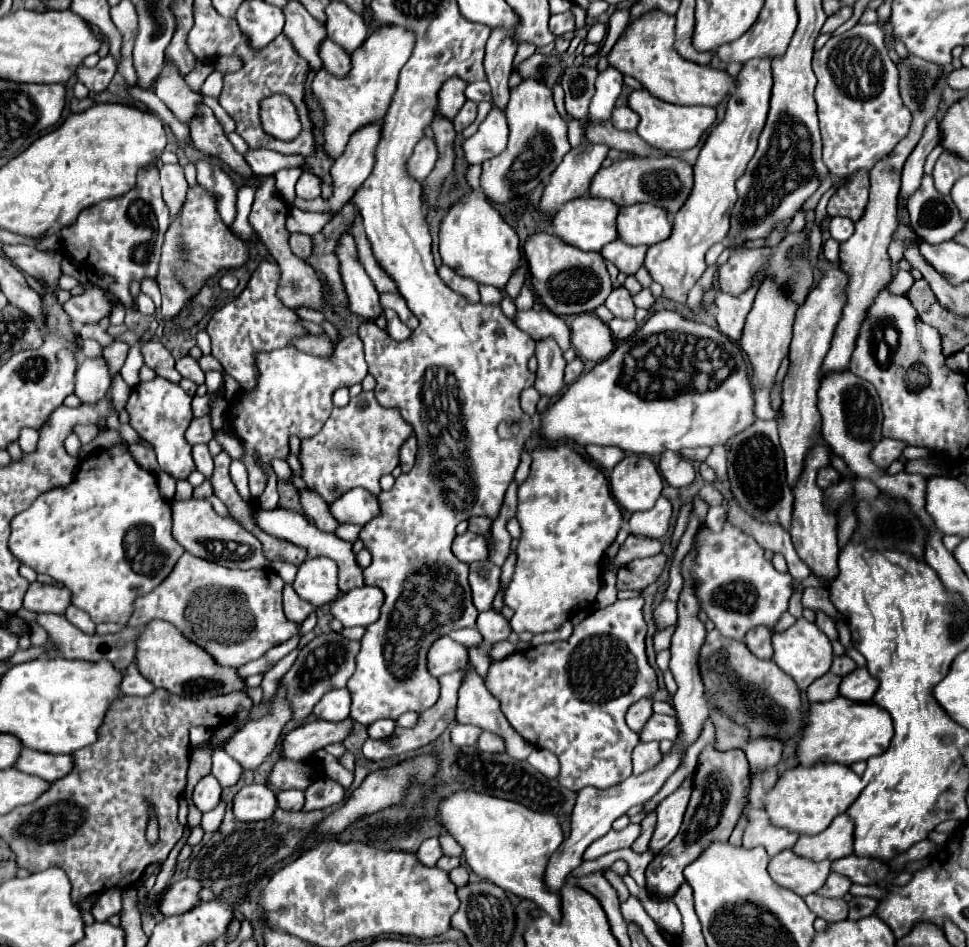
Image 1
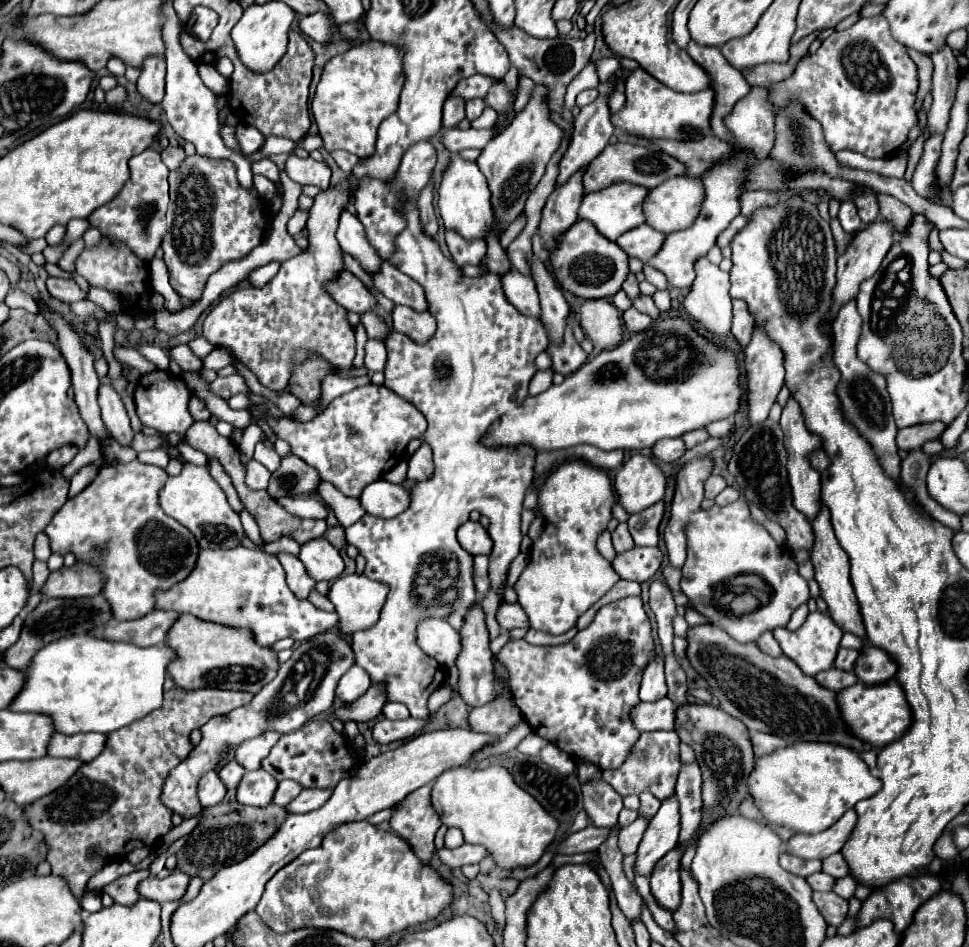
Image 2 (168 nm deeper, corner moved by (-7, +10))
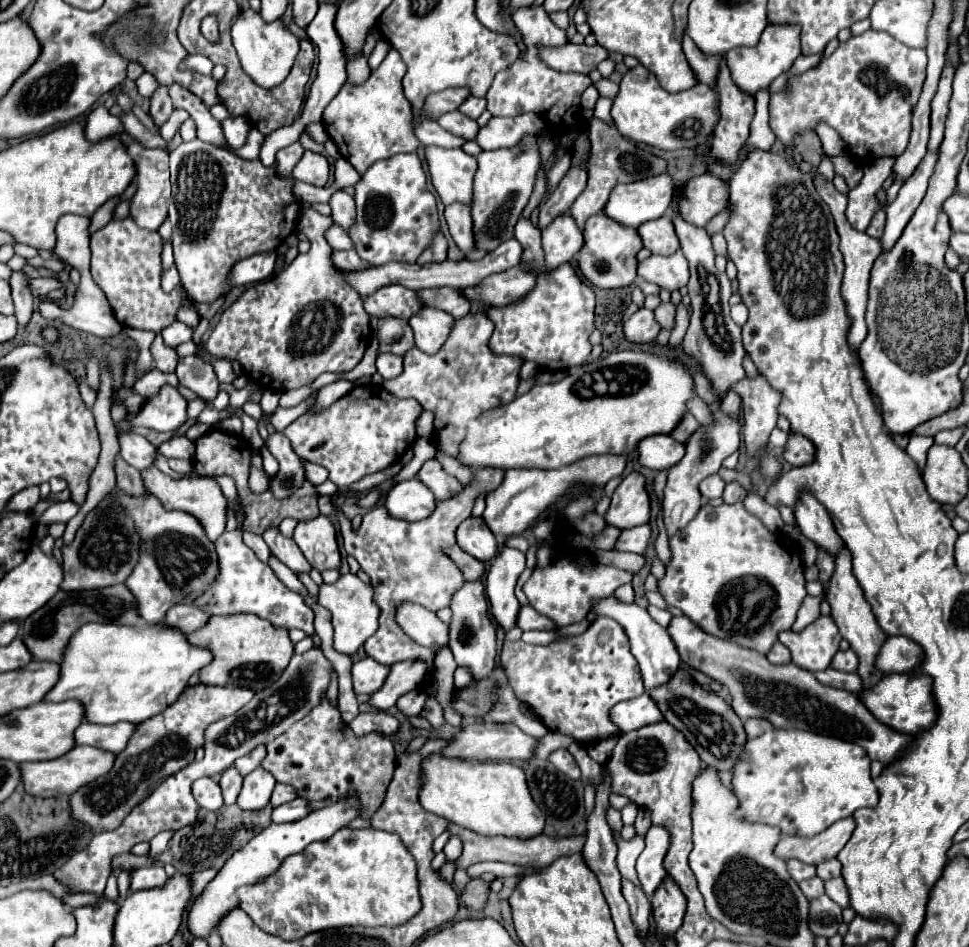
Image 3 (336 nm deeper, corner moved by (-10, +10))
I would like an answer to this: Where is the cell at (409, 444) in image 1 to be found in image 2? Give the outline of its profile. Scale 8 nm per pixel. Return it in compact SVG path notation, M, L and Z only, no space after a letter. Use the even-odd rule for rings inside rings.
M422 444L408 462L408 480L414 480L414 482L428 480L432 476L432 470L434 470L432 450L428 444Z

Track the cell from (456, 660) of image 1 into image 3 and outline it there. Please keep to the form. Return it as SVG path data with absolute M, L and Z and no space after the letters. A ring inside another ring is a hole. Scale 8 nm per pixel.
M409 602L405 606L399 606L397 624L411 640L435 652L449 644L449 626L443 624L435 612L429 612L419 604Z

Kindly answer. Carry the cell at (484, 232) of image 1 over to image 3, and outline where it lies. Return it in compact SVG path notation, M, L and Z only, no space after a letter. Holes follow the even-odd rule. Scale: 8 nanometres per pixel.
M427 146L427 164L431 182L445 206L449 204L473 204L473 176L477 172L477 160L463 150L447 150Z

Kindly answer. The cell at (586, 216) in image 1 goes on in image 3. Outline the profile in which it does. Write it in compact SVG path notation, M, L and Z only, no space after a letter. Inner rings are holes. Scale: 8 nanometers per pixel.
M661 174L661 176L653 176L653 178L639 180L639 182L629 182L629 184L617 184L609 194L603 214L609 216L611 220L619 222L621 226L637 228L643 222L657 220L657 218L665 216L671 200L673 200L673 194L675 194L675 182L671 180L669 174Z

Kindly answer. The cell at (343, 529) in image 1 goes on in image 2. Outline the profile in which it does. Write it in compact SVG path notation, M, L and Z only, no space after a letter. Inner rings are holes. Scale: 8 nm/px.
M320 480L320 486L318 486L316 494L334 510L338 522L344 528L352 526L354 522L358 522L366 514L366 510L360 506L360 500L358 498L348 498L344 494L340 494L330 482Z

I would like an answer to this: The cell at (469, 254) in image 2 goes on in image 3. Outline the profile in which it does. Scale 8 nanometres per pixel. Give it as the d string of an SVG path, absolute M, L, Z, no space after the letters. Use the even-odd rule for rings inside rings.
M463 204L447 206L445 208L445 220L449 226L449 232L459 246L463 254L469 254L475 250L475 236L473 236L473 220L471 220L471 210Z

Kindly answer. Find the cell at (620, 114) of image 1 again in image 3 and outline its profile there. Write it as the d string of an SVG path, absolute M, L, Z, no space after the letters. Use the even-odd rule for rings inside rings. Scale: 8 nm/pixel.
M603 78L601 82L595 82L595 88L599 90L599 94L603 96L603 98L615 98L617 94L619 94L619 86L615 84L615 82L611 82L611 80L607 80L607 78Z

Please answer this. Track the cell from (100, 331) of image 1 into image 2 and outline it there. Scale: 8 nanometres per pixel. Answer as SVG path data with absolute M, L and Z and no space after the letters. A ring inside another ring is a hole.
M115 347L114 355L121 363L138 369L141 375L157 369L156 365L147 361L139 352L131 347Z

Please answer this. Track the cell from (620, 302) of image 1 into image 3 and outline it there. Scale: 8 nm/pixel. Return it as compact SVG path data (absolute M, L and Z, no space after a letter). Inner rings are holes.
M661 302L655 310L655 320L663 326L663 328L673 328L675 326L675 306L673 304L665 304Z

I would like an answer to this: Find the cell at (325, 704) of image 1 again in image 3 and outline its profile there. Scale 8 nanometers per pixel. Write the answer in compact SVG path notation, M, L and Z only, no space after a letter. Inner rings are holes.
M371 658L357 660L351 668L355 694L373 694L373 692L377 692L383 686L389 670L391 670L389 666L379 666L379 662L375 662Z

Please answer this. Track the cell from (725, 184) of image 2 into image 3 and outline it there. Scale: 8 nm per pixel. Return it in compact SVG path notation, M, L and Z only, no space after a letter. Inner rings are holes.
M681 250L671 256L649 256L647 260L639 262L637 274L647 282L667 288L669 292L679 290L689 282L689 266Z

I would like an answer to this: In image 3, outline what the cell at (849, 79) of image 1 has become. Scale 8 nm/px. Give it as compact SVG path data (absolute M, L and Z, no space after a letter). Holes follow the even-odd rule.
M867 30L859 36L851 36L849 40L839 42L837 50L831 56L823 58L815 68L799 76L789 76L783 90L771 94L769 128L785 146L793 150L793 158L797 164L801 164L801 158L799 158L799 152L795 150L795 142L793 142L795 136L807 132L809 128L815 130L819 122L825 122L827 126L835 128L841 140L847 144L849 152L857 158L869 158L869 156L897 158L899 154L905 152L909 144L911 112L925 80L925 66L927 66L925 50L903 46L887 32Z

